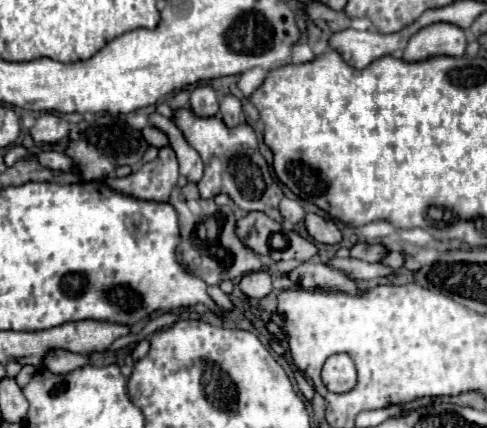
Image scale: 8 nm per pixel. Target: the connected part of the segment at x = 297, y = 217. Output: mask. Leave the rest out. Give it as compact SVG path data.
M282 198L282 202L280 202L280 212L282 212L284 220L286 220L288 224L292 224L292 226L306 216L304 206L302 206L300 202L296 202L296 200L290 200L290 198Z

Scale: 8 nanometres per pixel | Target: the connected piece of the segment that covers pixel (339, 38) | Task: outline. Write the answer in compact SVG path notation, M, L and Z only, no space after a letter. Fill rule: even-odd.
M348 28L332 34L330 46L344 58L346 64L352 64L354 68L366 68L372 60L396 52L402 46L402 34L360 32Z

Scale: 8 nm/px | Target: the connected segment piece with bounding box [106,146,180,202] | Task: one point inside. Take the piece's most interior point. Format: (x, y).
(155, 179)

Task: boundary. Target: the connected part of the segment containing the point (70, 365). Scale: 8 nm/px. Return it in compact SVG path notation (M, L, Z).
M54 350L46 356L46 368L52 370L54 374L68 374L76 368L82 368L86 366L90 360L88 356L82 356L82 354L72 354L68 350Z

